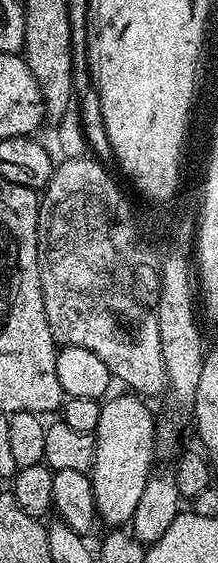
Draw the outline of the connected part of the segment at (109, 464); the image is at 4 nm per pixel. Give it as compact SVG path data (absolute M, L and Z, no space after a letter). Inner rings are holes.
M121 392L118 398L110 397L101 402L99 412L99 424L97 425L97 447L95 448L95 460L91 471L93 483L93 495L97 505L97 516L106 527L121 528L132 523L135 507L139 505L139 499L143 496L143 488L147 488L149 475L155 469L155 451L157 449L157 422L153 414L144 406L138 395L132 392Z

